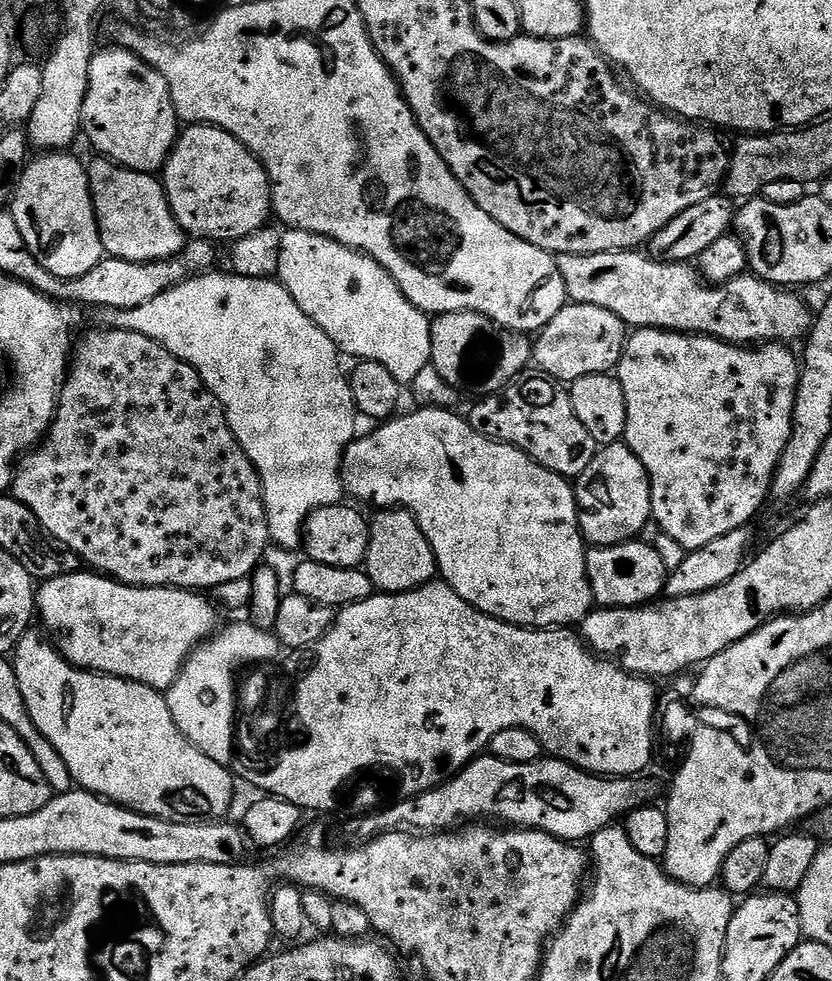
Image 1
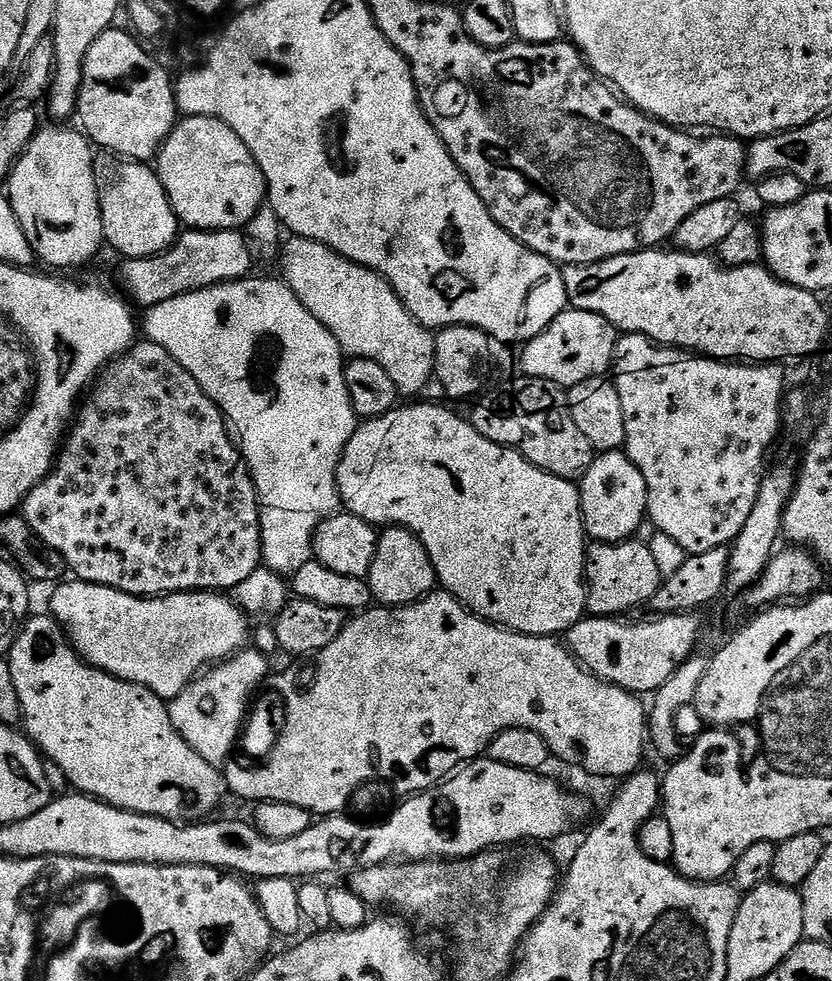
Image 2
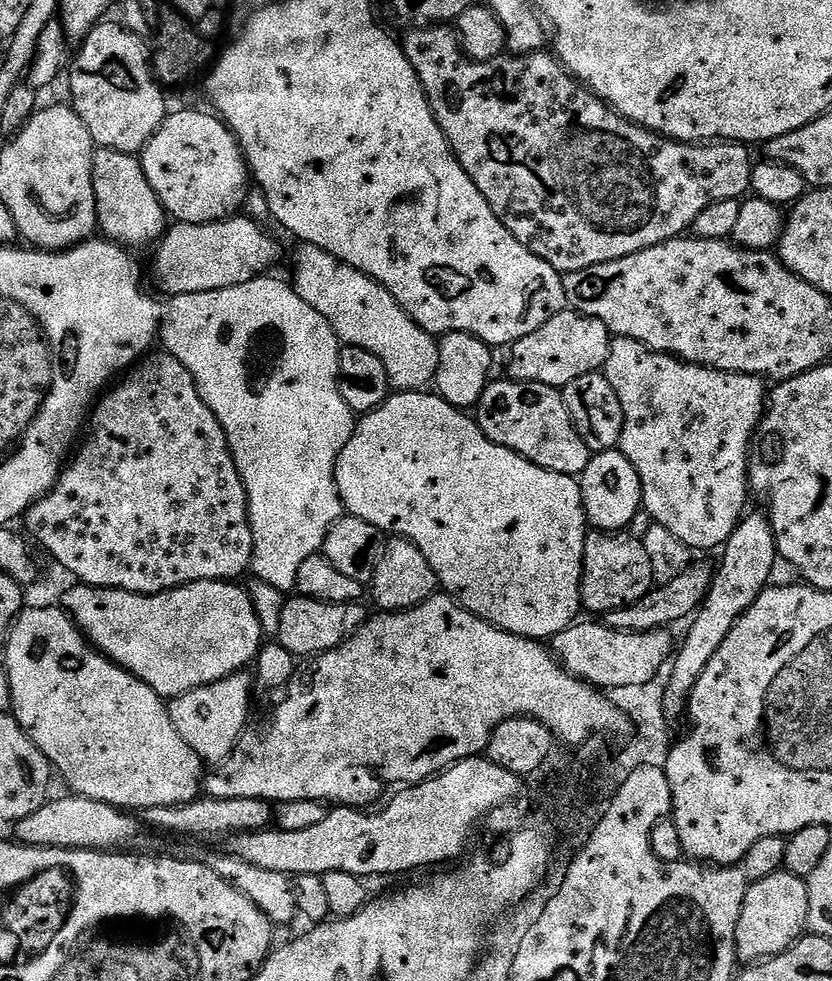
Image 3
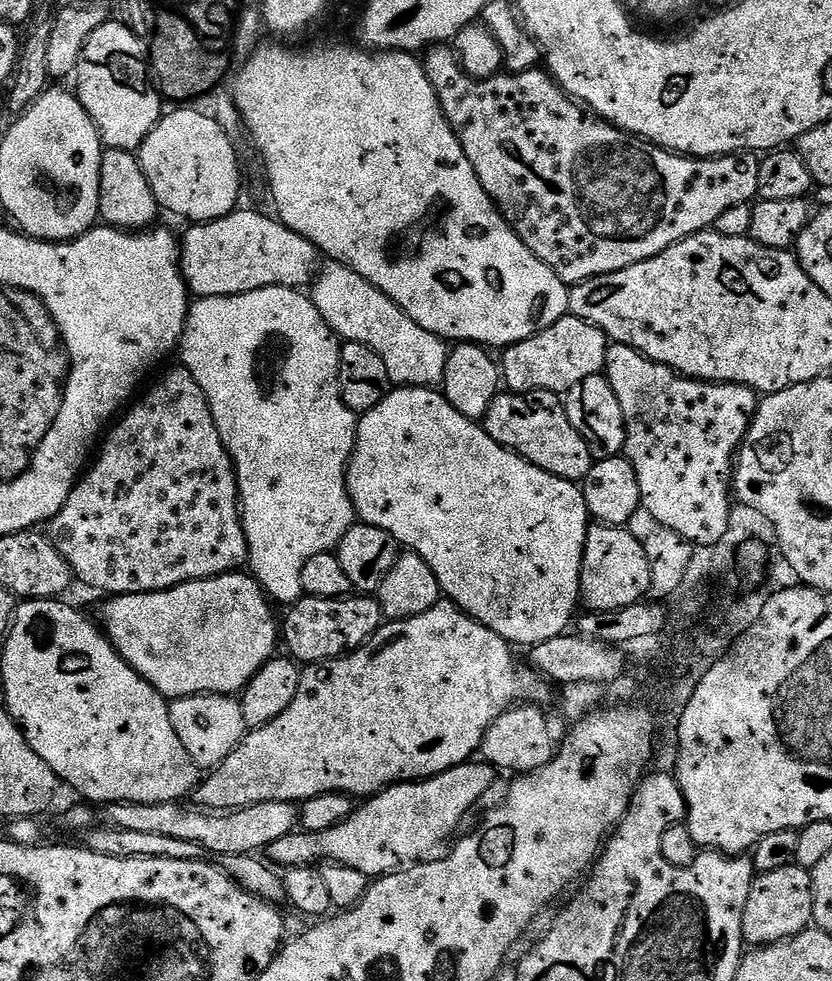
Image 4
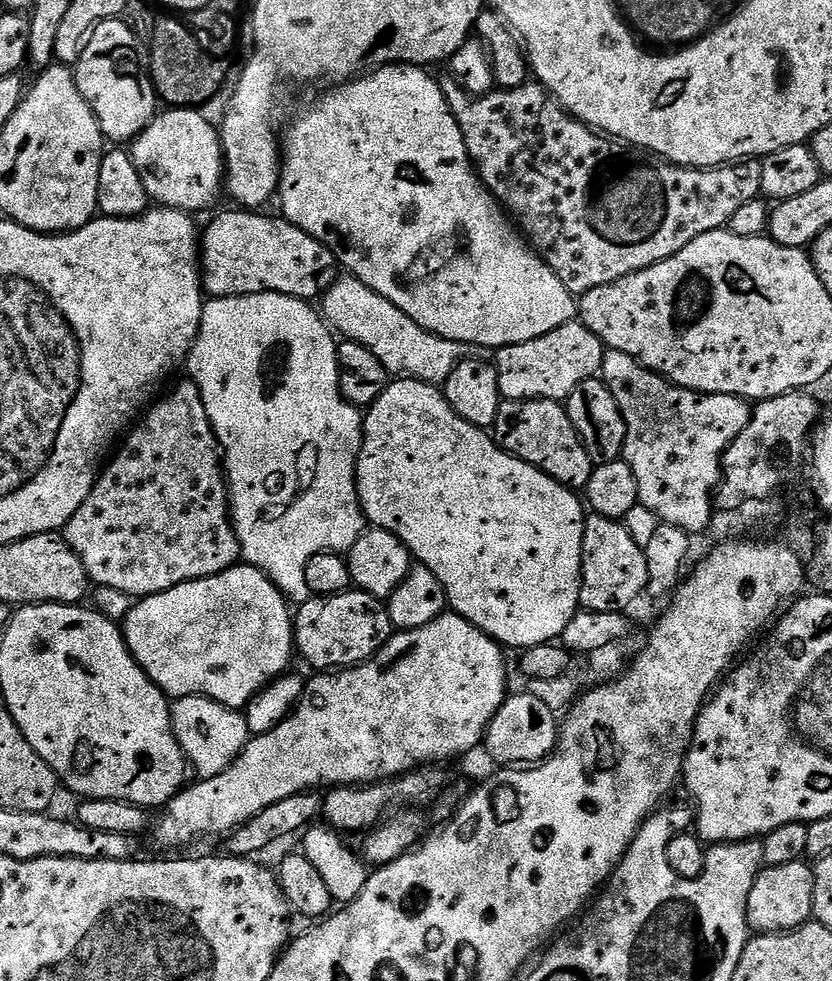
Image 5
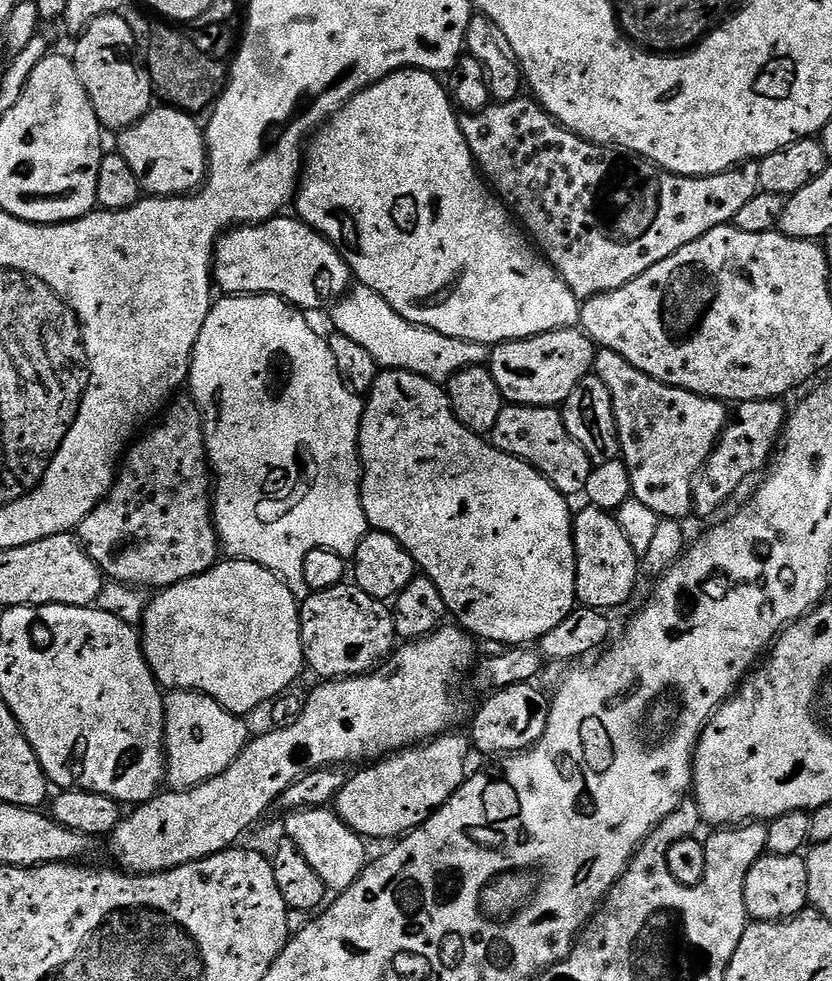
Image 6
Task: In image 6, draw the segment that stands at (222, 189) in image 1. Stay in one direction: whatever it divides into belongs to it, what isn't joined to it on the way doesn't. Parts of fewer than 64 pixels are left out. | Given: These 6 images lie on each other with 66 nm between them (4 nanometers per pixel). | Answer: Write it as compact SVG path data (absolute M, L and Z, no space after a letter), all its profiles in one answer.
M156 106L152 111L119 133L118 154L126 158L134 178L149 197L187 196L203 185L208 175L208 145L203 127L196 125L197 117L179 108Z

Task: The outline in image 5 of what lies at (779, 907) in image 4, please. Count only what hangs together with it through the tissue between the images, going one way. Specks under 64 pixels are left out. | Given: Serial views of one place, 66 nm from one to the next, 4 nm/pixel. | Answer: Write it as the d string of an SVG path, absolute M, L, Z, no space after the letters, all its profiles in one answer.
M804 860L786 862L782 866L764 866L750 886L748 899L748 927L753 933L790 932L813 919L813 865Z

